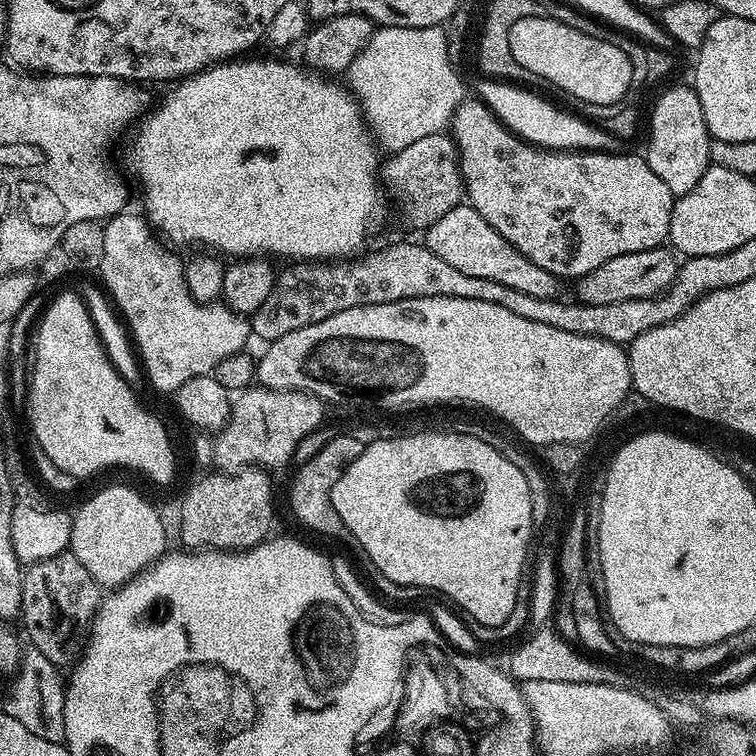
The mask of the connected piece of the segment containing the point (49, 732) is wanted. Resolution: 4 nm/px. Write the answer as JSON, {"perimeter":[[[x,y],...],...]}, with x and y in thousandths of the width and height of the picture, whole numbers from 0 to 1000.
{"perimeter":[[[41,854],[30,858],[25,884],[15,896],[16,906],[11,910],[11,922],[3,931],[3,940],[13,944],[13,950],[24,950],[40,971],[50,971],[50,976],[61,976],[61,981],[85,984],[85,913],[86,896],[79,896],[81,885],[56,860]]]}

